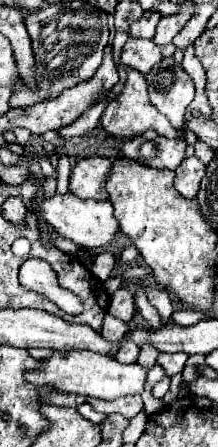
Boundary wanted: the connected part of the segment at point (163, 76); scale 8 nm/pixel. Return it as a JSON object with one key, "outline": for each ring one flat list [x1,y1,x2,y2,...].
{"outline":[[172,60,172,66,162,70,150,70,146,74,150,102,174,124,174,128,182,128,184,112,188,104,194,100,194,80]]}

